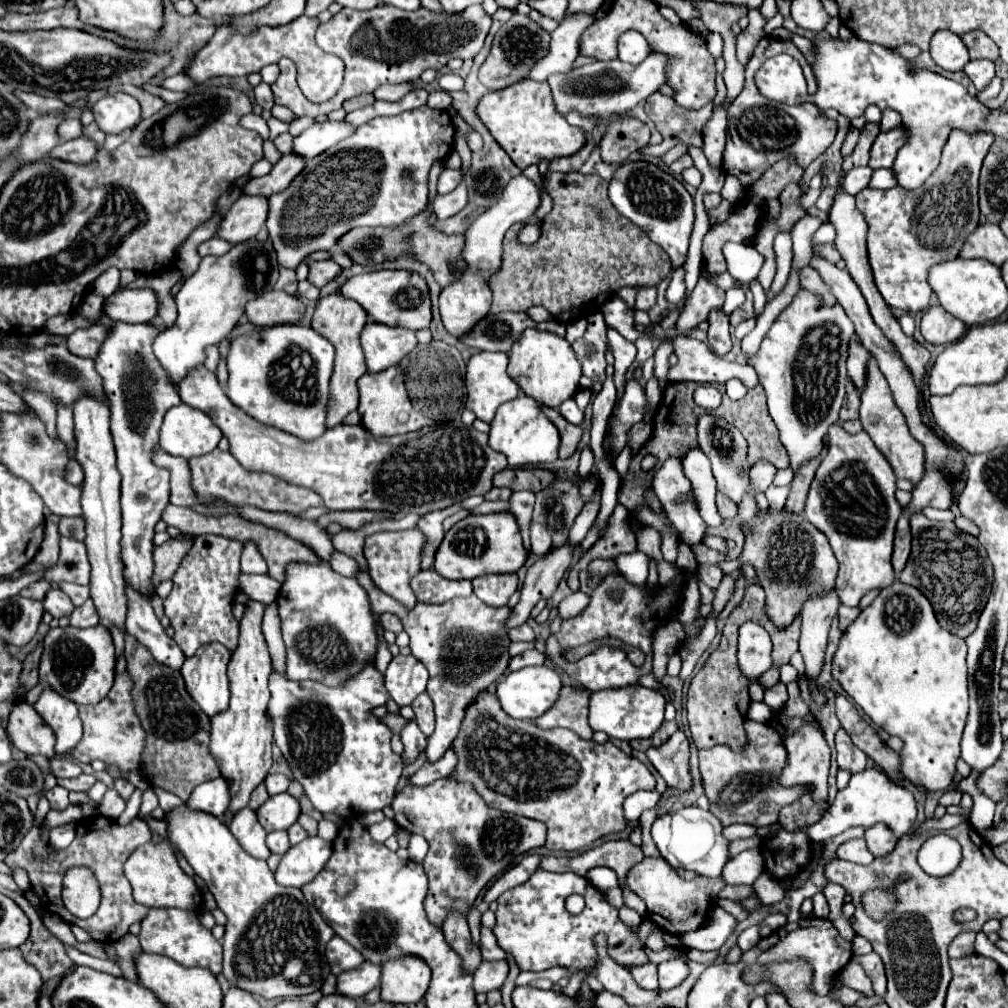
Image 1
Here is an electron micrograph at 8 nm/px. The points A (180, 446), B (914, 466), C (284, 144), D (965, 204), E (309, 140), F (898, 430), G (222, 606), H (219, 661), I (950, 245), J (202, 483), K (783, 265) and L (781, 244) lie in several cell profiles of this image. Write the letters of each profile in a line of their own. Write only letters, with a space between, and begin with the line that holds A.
A
B F
C
D I
E
G
H
J
K L

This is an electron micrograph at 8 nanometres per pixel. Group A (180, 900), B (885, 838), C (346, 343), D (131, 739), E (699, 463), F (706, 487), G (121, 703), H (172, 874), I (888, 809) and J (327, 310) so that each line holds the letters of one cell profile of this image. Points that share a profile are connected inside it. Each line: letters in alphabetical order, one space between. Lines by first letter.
A H
B
C J
D G
E F
I

